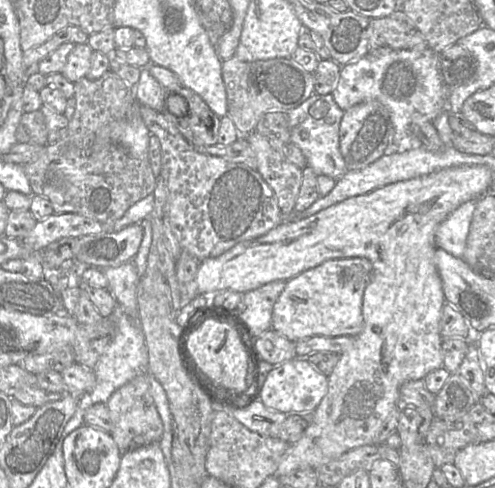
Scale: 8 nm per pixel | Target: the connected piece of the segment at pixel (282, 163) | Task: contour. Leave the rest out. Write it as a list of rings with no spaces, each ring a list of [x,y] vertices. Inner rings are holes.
[[[257,131],[240,138],[245,138],[255,152],[257,170],[274,191],[281,212],[292,213],[302,183],[302,168],[287,161]]]

